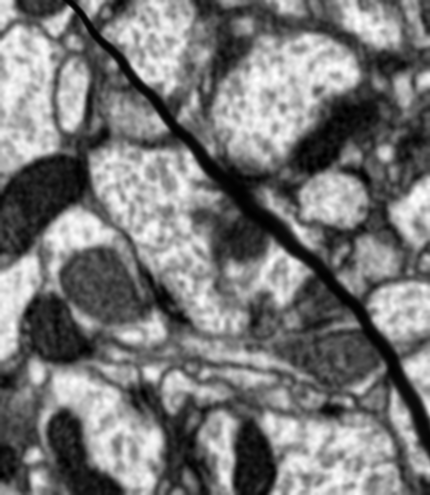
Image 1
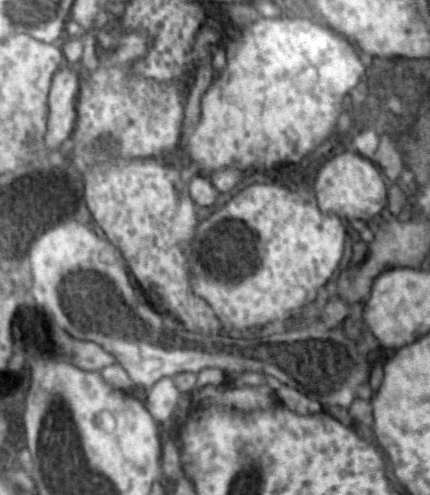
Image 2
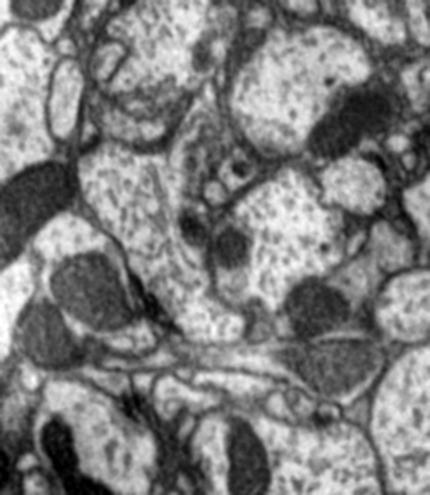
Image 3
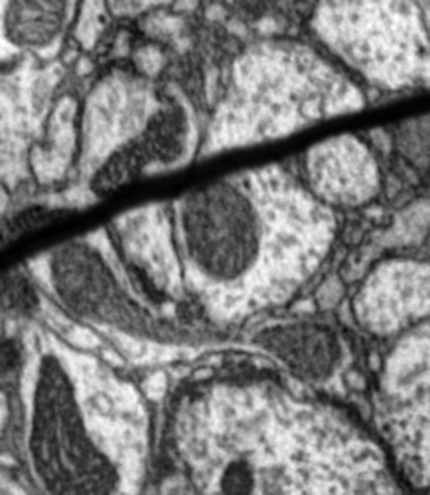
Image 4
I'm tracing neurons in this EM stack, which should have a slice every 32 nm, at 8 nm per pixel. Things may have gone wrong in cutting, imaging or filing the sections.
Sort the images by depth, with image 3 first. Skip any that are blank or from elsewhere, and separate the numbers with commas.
3, 1, 2, 4

